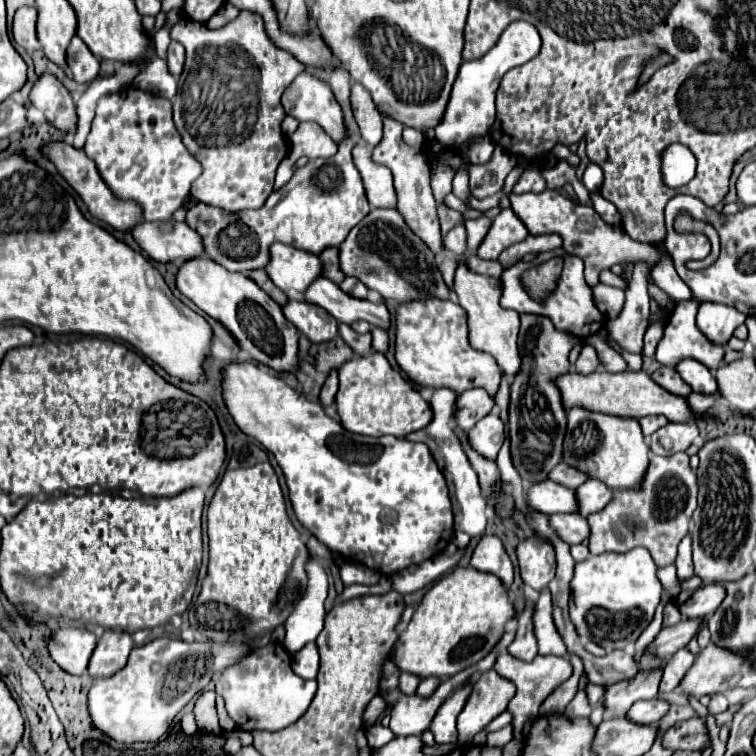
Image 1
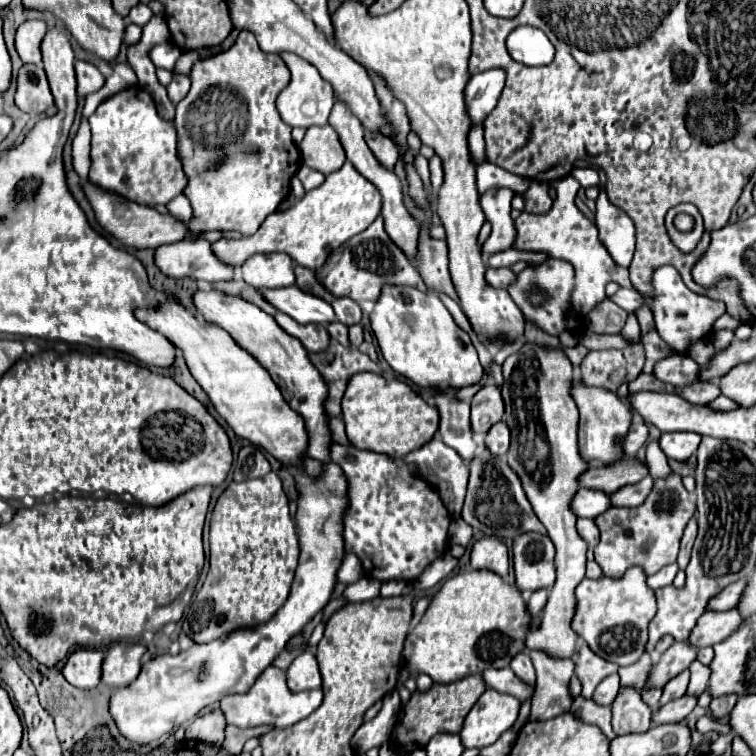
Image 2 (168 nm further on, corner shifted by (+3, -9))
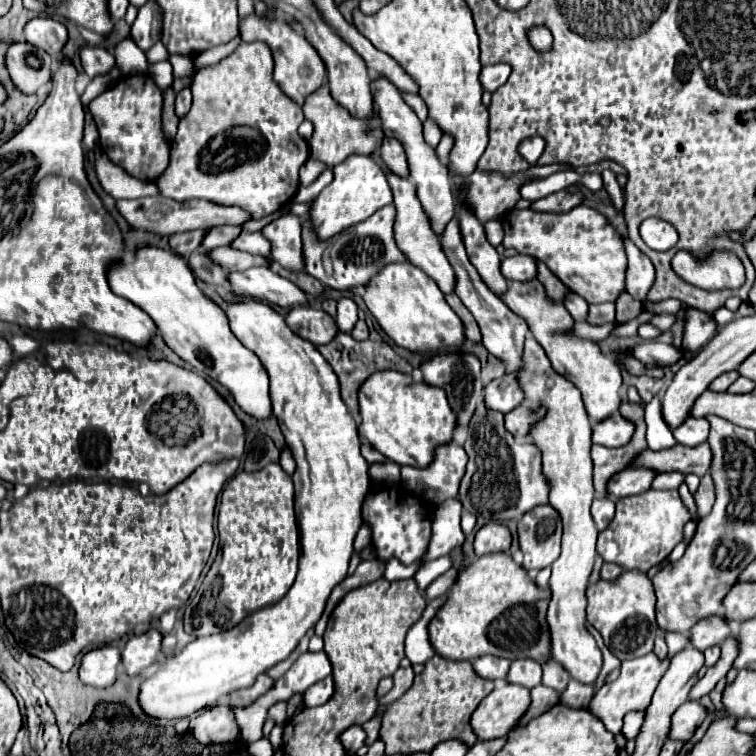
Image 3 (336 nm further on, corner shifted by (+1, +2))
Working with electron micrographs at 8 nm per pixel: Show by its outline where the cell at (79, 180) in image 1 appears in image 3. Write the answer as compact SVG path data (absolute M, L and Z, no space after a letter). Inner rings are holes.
M165 196L157 198L137 198L137 200L117 200L115 202L119 214L141 232L153 232L161 236L171 236L177 232L197 230L197 228L213 228L221 224L241 226L245 220L249 220L247 212L241 212L241 208L229 208L229 206L217 206L207 200L187 200L187 202L175 202Z

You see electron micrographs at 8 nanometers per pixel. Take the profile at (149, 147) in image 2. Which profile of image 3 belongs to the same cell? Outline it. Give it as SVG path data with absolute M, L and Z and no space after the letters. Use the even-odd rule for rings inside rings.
M149 74L123 76L119 82L103 90L89 108L99 130L99 144L113 164L121 166L129 176L145 182L155 182L165 172L171 144L161 130L163 96Z

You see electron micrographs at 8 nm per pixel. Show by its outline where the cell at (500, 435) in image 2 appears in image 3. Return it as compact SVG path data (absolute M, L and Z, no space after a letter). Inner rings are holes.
M517 406L505 414L505 430L517 436L519 442L525 440L525 432L529 430L529 424L533 424L533 416L529 416L525 406Z

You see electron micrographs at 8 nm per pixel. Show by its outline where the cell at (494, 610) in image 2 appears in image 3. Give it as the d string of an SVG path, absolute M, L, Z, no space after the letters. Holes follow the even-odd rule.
M487 554L469 564L459 572L457 582L447 592L443 606L437 610L435 618L429 622L429 642L441 658L447 660L469 660L491 654L507 660L533 658L541 662L541 656L549 656L549 632L545 628L545 612L549 604L549 590L539 590L535 582L529 580L527 572L517 566L509 554Z

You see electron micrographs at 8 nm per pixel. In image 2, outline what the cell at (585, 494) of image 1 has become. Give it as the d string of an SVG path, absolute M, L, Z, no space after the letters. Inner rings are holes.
M645 477L643 481L635 483L635 485L627 485L615 493L611 493L611 501L613 507L639 507L643 505L643 499L647 499L647 495L651 493L653 487L653 477Z

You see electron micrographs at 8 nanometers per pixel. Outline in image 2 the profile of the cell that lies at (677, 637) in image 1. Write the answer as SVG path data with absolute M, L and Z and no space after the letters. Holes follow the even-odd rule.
M737 607L727 609L727 611L707 611L697 621L697 625L689 637L689 643L693 647L715 645L715 643L727 639L731 633L735 633L741 623L743 623L743 617L737 611Z

